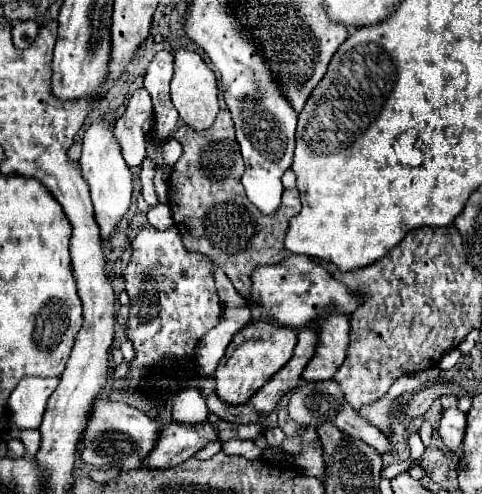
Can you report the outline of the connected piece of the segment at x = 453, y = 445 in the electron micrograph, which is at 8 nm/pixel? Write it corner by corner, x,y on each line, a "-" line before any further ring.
456,406
446,408
444,416
438,422
438,434
448,450
460,452
460,446
464,440
464,430
466,430
466,414
462,410
458,410

